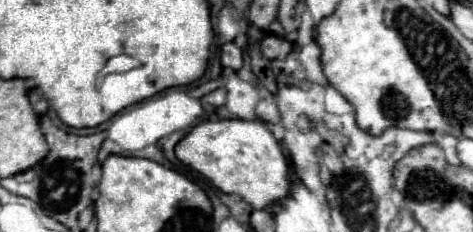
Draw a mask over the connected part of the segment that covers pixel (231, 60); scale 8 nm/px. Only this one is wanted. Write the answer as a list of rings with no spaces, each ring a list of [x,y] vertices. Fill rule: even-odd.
[[[226,43],[226,45],[222,45],[220,61],[222,61],[224,67],[230,67],[230,69],[238,71],[242,67],[242,51],[234,43]]]

